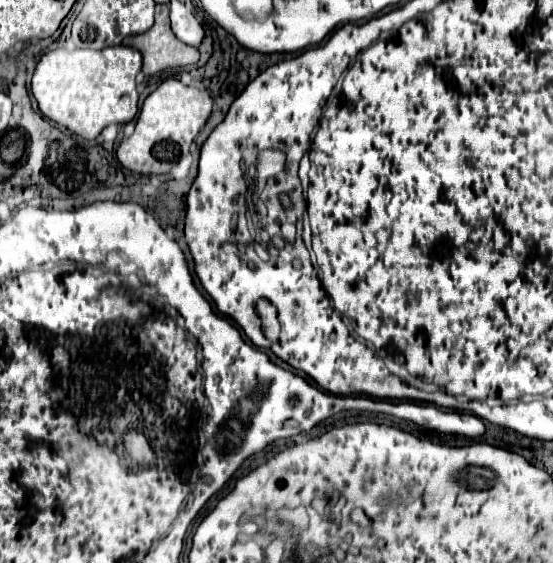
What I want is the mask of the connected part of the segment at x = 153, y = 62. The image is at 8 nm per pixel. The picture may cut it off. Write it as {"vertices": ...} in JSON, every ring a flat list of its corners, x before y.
{"vertices":[[157,4,155,24,149,32,127,36,123,40,125,46,137,48,143,56,143,72,147,76,165,70,165,68,181,68,189,64,197,64,199,50,195,46,183,44,171,30,169,22,169,6]]}

